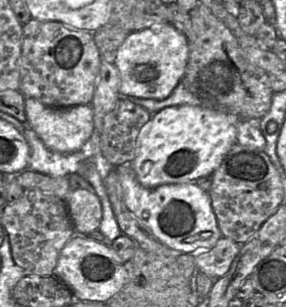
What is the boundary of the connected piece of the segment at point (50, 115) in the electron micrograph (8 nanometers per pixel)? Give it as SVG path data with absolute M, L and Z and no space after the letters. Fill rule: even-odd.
M25 97L24 109L26 124L52 151L71 153L80 150L90 139L94 131L93 110L89 105L77 105L69 108L53 108L32 97Z

